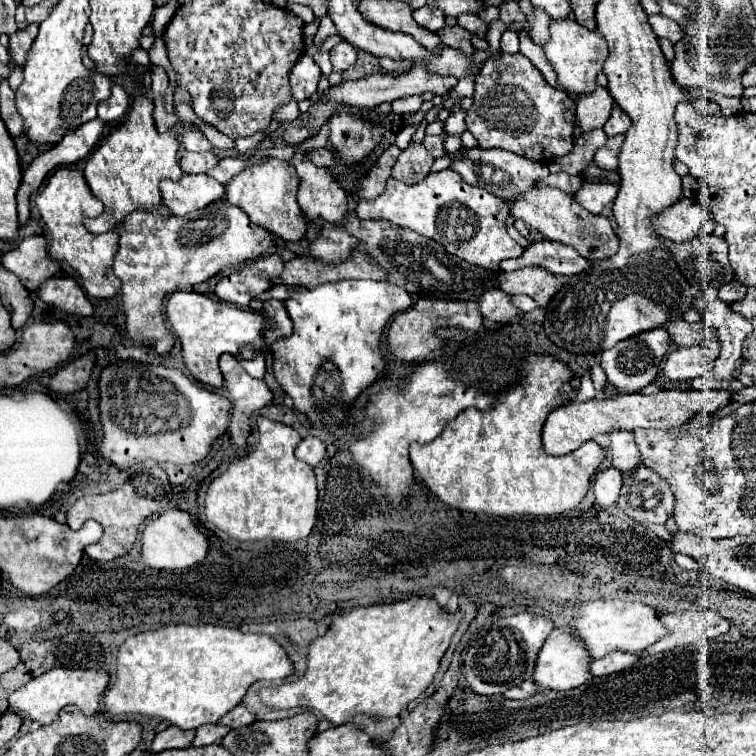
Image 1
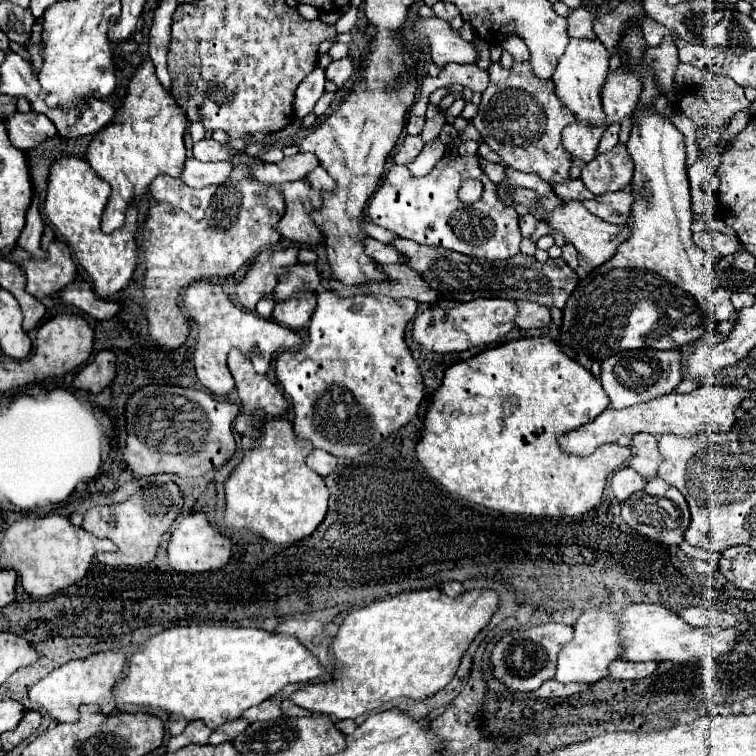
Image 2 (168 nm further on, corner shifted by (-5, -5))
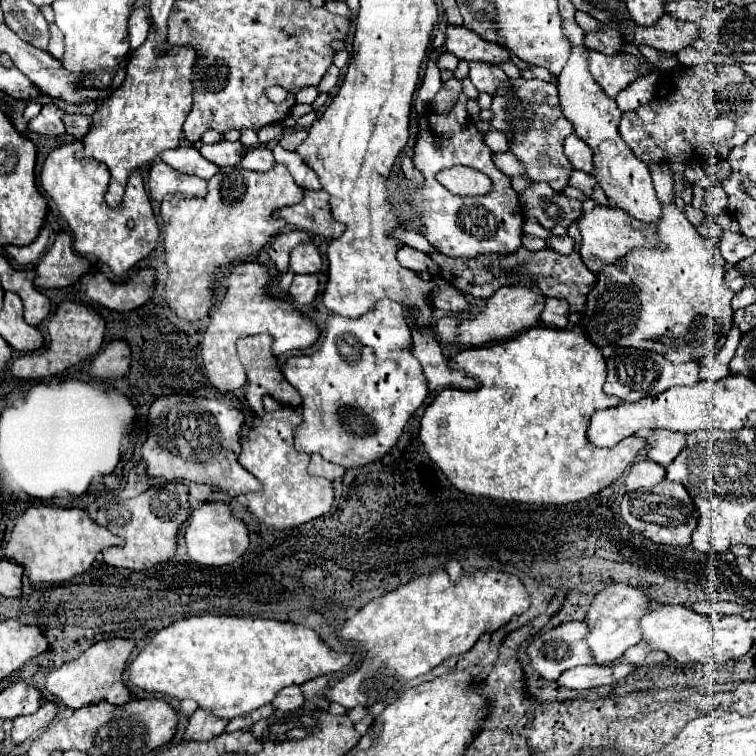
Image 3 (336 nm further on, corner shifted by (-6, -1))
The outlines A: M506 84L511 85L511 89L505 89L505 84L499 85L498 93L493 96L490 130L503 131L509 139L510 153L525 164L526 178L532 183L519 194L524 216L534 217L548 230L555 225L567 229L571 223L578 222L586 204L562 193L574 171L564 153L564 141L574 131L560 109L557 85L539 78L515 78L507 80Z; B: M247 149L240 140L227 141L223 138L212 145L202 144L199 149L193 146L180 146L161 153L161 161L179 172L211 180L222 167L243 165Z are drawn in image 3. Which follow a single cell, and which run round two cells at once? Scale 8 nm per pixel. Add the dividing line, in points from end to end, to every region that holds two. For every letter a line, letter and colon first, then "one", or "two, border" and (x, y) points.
A: two, border (532, 182), (546, 182), (557, 192), (561, 192)
B: two, border (198, 149), (202, 156), (220, 167)

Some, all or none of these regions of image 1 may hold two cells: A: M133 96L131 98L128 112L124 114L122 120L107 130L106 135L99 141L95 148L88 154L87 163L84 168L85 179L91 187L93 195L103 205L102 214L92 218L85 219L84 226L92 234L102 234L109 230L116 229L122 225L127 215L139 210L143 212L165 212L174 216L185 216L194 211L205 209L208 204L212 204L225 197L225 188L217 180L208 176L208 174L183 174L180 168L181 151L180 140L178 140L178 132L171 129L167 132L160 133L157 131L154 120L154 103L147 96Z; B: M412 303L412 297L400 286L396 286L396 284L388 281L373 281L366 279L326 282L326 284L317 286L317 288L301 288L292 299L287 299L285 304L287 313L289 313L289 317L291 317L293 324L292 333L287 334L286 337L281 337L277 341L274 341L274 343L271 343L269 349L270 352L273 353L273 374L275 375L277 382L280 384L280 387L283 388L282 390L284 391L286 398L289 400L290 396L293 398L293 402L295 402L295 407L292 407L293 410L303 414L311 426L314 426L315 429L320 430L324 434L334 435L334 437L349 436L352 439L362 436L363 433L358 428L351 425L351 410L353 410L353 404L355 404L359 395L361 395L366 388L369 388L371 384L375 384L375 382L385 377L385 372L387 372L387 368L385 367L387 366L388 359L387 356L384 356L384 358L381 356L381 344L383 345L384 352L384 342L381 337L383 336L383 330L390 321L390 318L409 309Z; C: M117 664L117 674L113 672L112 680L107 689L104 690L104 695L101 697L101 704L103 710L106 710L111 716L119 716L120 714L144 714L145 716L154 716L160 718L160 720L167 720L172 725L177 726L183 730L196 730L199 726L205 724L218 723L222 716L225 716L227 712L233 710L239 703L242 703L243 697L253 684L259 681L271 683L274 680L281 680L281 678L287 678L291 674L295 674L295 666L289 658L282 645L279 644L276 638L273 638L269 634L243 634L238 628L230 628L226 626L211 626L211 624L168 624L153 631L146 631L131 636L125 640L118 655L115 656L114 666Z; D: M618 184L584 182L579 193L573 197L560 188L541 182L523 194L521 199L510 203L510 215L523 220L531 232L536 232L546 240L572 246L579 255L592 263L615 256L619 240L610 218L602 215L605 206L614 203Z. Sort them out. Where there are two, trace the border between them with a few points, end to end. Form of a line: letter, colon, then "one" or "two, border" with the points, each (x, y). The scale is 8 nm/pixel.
A: two, border (184, 175), (176, 180), (166, 178), (158, 185), (163, 209)
B: one
C: one
D: two, border (574, 197), (586, 209), (593, 213), (601, 213)

